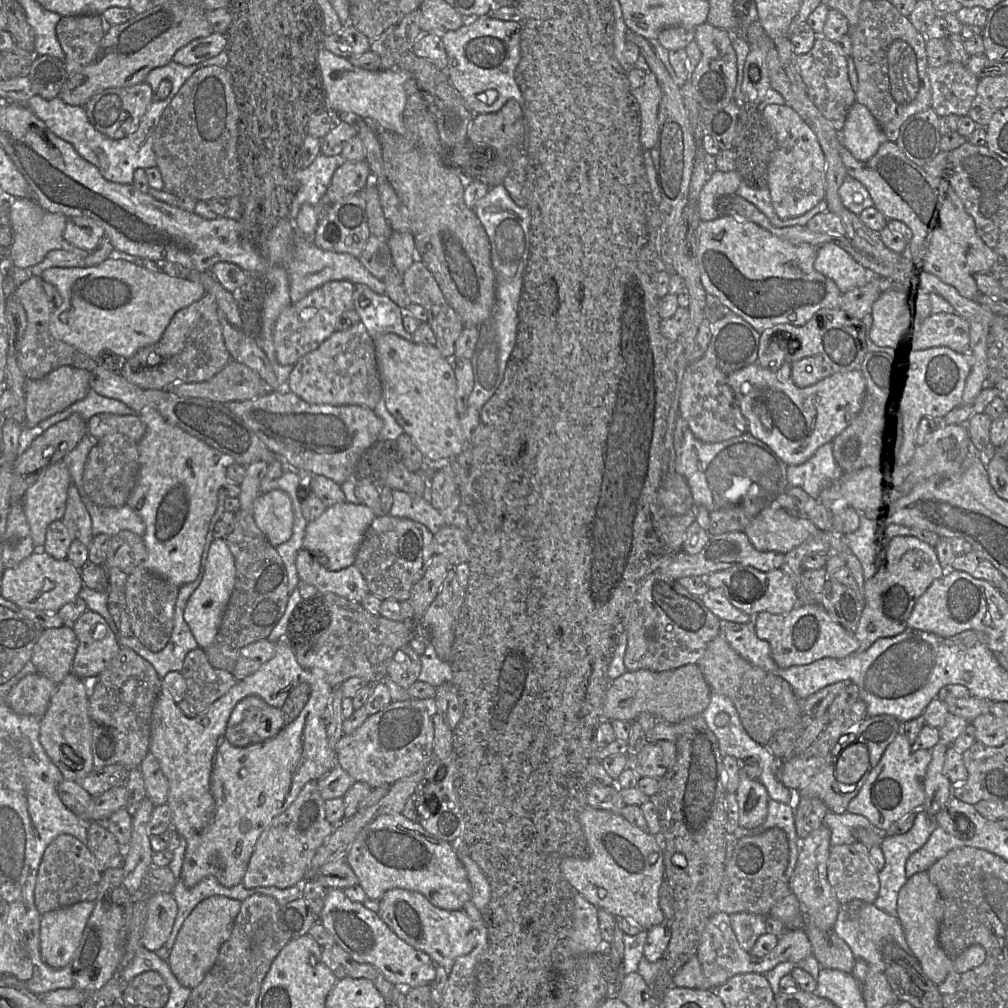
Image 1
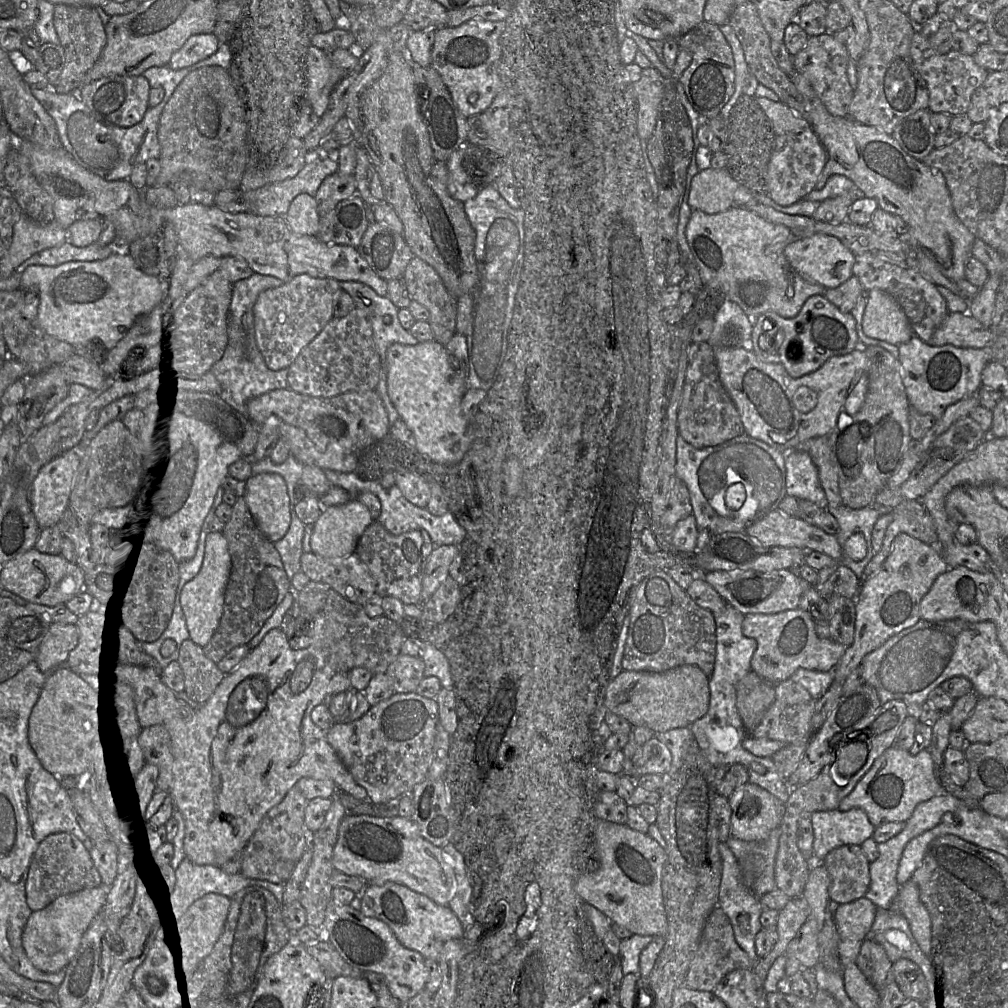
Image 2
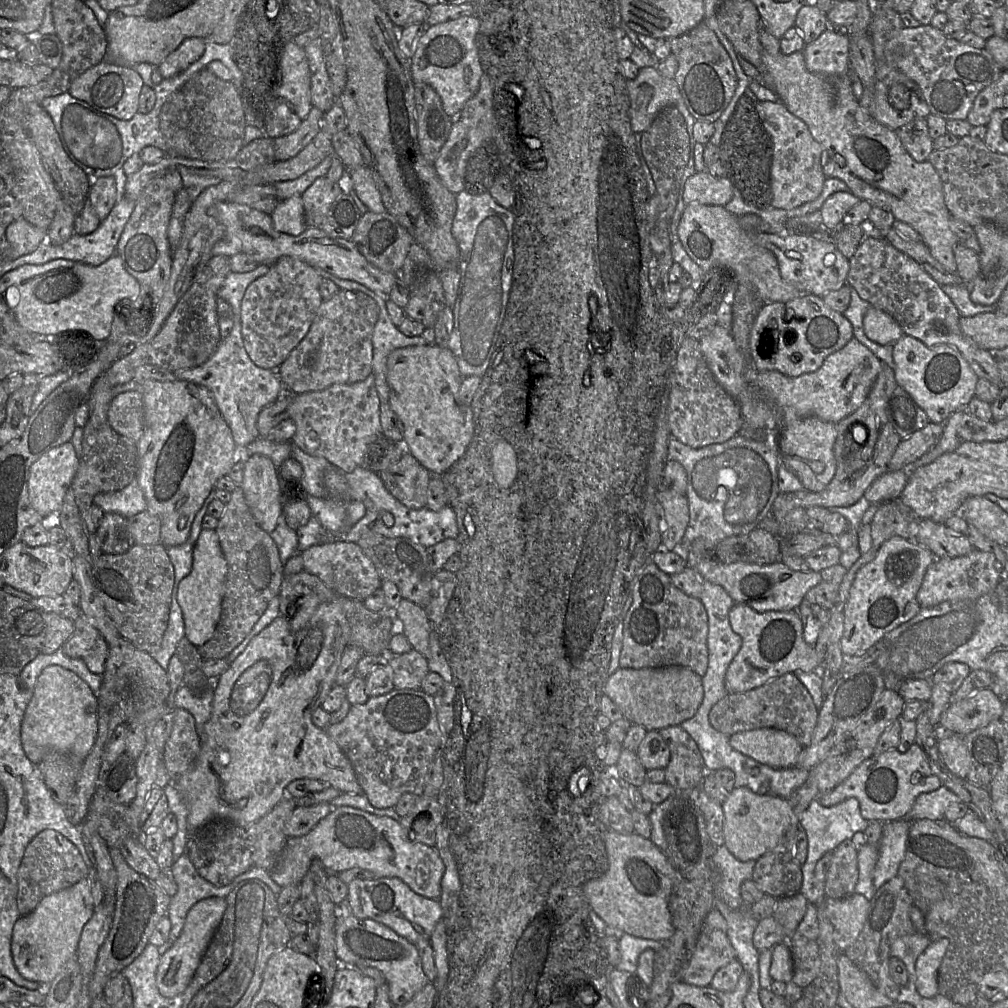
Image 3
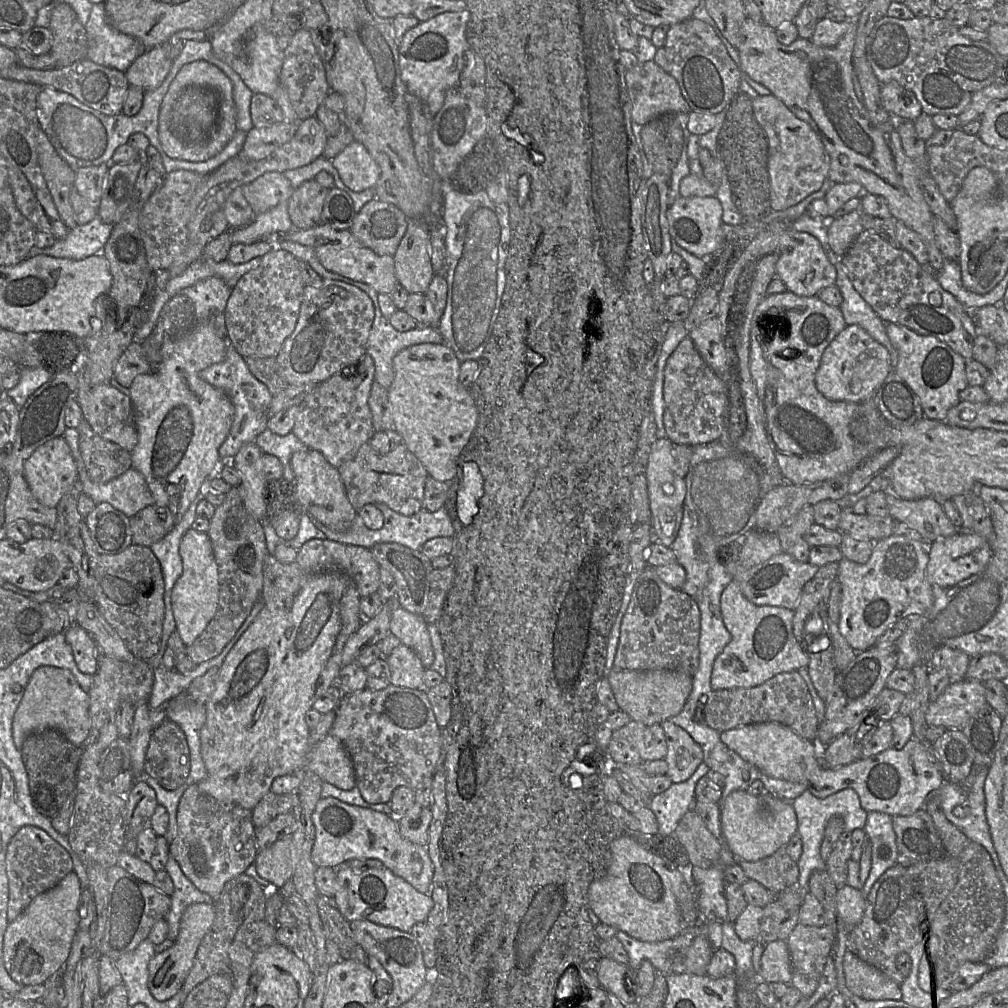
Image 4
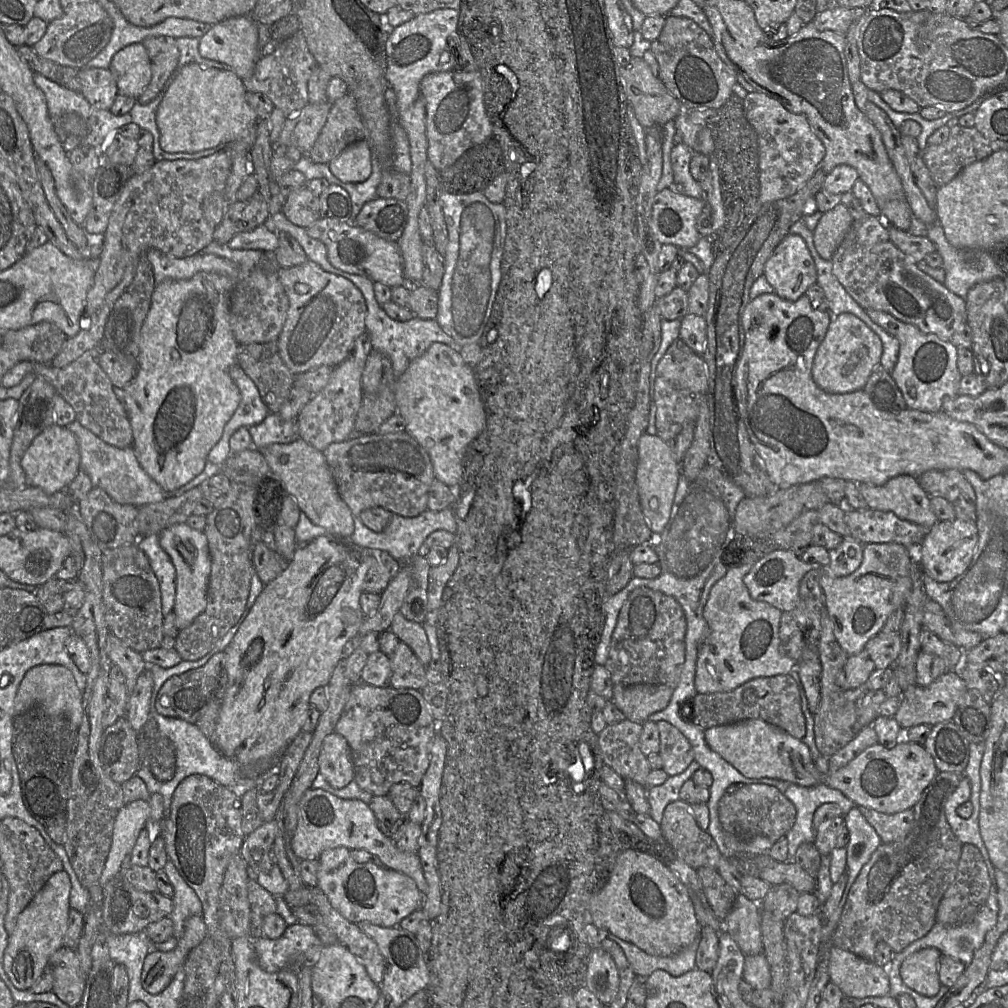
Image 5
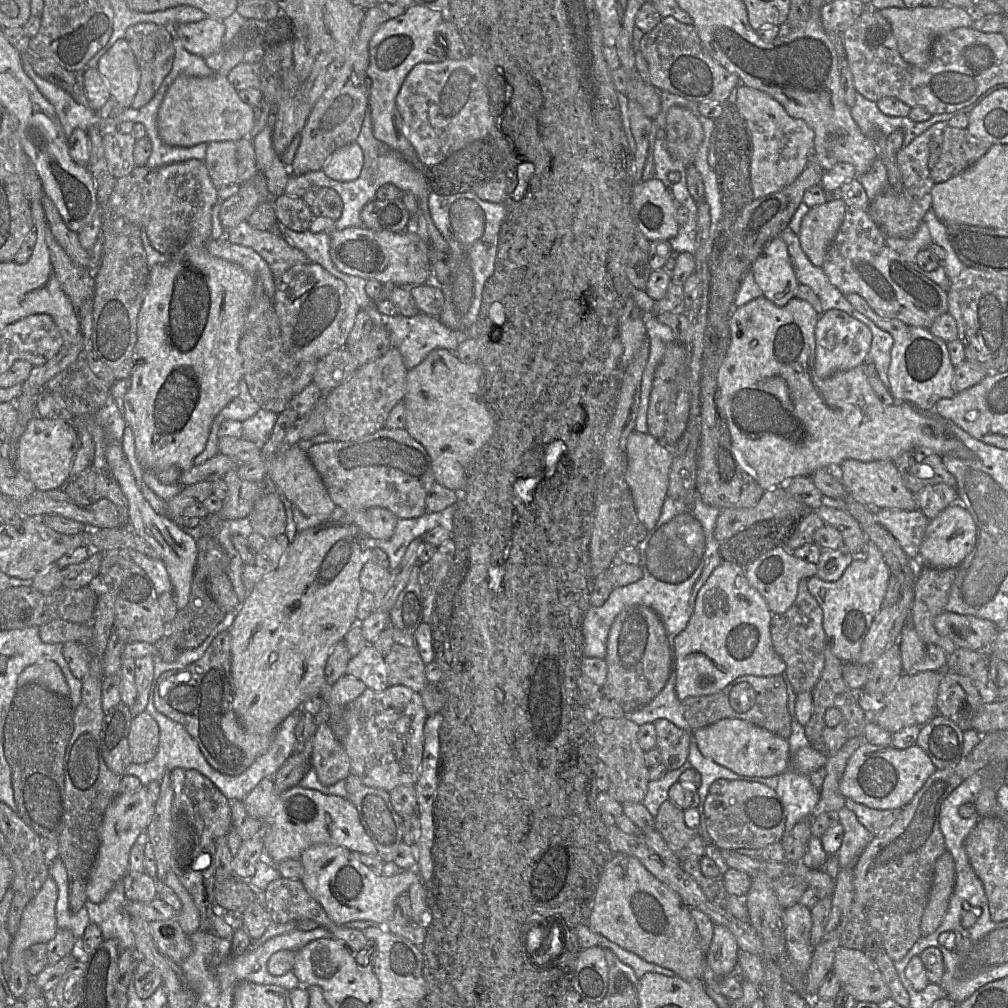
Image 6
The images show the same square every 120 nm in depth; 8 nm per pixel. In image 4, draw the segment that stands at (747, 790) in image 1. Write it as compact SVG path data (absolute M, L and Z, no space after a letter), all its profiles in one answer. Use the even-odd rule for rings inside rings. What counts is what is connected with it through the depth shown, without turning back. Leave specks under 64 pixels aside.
M736 790L719 802L722 836L739 860L757 861L768 857L780 847L786 846L797 833L797 817L790 801L774 801L773 809L768 809L761 804L759 796Z

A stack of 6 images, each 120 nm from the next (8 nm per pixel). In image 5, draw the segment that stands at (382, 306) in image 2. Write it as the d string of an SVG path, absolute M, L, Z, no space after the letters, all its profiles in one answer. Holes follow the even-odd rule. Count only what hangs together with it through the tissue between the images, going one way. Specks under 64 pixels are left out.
M342 272L341 277L352 282L363 294L367 306L366 332L371 339L372 348L390 360L396 380L406 371L414 359L420 357L435 342L446 344L458 351L454 340L442 330L435 319L425 320L414 316L405 322L395 321L387 316L376 301L374 283L371 280L345 272Z

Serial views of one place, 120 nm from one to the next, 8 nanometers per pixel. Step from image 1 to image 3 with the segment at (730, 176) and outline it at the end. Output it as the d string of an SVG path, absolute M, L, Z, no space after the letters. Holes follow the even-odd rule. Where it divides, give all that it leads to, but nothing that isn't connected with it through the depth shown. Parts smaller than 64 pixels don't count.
M707 170L690 176L683 190L686 204L725 206L733 198L734 185L728 177L714 177Z

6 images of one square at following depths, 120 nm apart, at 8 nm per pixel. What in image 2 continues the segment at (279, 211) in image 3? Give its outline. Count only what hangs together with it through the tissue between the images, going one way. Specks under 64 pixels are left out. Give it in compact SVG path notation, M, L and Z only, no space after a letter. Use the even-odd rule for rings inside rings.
M306 193L297 195L292 200L284 219L294 233L316 236L320 216L314 197Z

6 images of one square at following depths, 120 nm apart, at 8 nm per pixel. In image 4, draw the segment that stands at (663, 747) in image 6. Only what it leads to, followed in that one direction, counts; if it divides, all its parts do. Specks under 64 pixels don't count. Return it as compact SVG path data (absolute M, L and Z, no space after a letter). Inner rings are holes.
M664 721L661 727L667 744L664 758L668 765L667 775L673 783L684 782L703 763L703 751L684 729L671 721Z

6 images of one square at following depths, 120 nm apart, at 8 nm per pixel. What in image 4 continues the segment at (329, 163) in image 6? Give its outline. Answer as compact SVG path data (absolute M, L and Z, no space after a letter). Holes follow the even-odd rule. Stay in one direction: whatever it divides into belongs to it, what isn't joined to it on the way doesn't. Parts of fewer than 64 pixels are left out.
M353 141L332 160L343 183L351 190L361 192L374 188L380 175L380 170L366 147Z

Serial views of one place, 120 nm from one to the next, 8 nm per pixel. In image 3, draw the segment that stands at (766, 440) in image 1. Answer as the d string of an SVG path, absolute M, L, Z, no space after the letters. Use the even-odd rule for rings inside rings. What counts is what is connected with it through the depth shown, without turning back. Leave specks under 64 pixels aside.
M716 324L712 331L699 340L705 362L719 385L737 402L747 425L775 431L785 414L796 417L816 417L826 422L836 423L857 410L869 394L882 366L875 354L853 337L842 349L830 354L814 372L789 377L778 371L758 371L748 356L740 352L729 330Z

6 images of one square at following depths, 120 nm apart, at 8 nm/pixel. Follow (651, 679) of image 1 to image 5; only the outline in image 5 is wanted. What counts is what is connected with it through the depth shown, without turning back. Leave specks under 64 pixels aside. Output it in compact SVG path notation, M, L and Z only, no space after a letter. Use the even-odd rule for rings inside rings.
M649 684L613 687L613 703L626 719L641 724L645 723L650 715L668 706L675 688Z

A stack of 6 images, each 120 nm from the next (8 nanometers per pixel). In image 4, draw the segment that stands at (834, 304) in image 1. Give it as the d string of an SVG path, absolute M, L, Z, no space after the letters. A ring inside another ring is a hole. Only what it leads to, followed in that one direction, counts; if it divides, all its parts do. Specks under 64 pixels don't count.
M715 196L709 197L679 197L667 210L669 232L672 239L689 253L704 258L723 249L726 245L722 230L723 208Z

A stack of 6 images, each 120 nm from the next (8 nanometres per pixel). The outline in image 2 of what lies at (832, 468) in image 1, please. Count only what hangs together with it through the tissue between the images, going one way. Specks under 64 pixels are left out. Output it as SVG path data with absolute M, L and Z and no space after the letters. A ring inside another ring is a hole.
M801 450L785 454L786 494L818 505L826 505L825 492L820 484L818 470L810 455Z

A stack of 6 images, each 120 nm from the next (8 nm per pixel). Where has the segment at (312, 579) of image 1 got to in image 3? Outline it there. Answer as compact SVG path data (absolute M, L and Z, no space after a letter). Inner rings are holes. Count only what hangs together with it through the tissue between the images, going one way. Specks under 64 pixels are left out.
M329 541L316 544L300 552L303 568L317 576L323 583L340 596L364 601L376 589L380 588L381 579L371 562L354 541Z

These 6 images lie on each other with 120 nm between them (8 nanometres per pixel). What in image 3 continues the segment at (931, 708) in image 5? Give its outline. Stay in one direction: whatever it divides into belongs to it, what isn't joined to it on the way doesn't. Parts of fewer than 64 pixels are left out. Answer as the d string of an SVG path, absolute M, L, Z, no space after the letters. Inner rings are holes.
M984 688L963 700L949 704L941 715L939 725L964 736L994 720L1000 720L1003 708L1004 700L991 688Z

